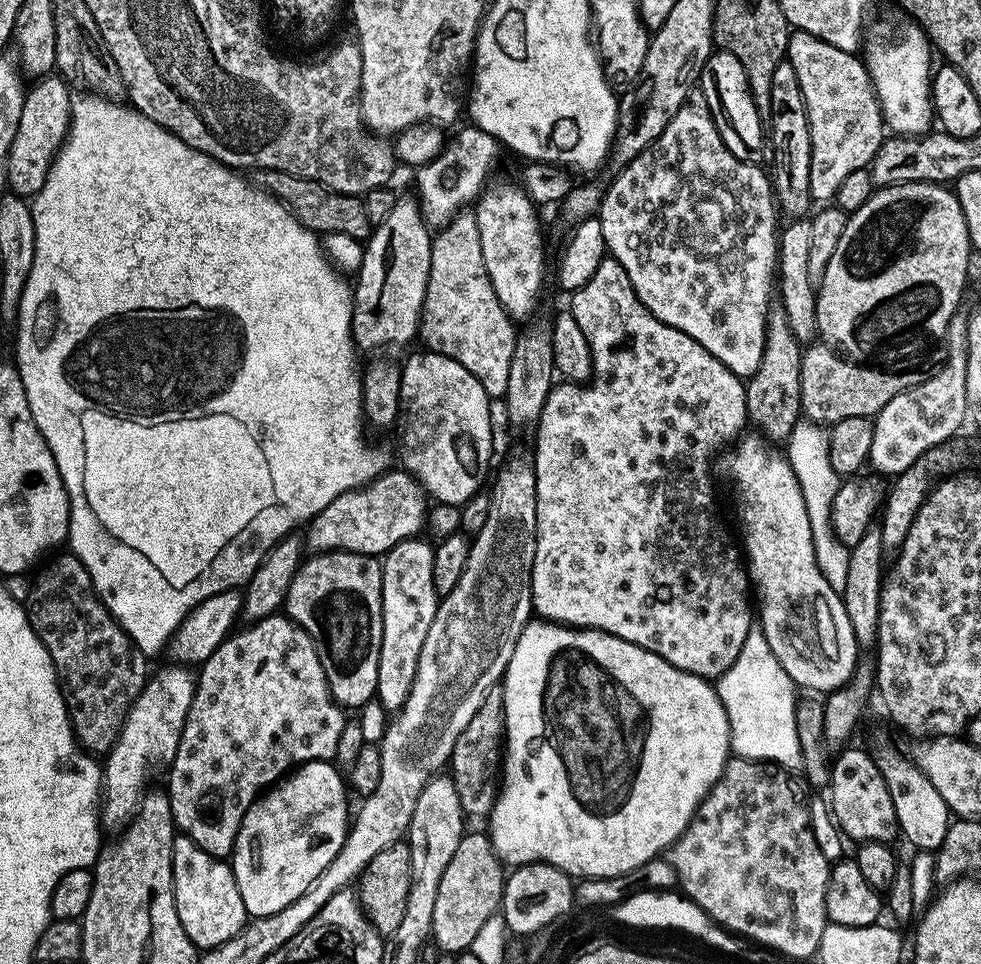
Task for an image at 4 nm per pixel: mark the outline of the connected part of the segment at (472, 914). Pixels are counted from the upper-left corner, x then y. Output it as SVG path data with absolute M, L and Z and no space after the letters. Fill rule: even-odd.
M469 831L458 842L442 882L438 882L438 898L434 902L433 925L468 924L469 937L482 930L486 918L497 915L504 898L504 881L506 868L499 856L492 849L492 841L483 831ZM484 835L484 836L483 836Z

